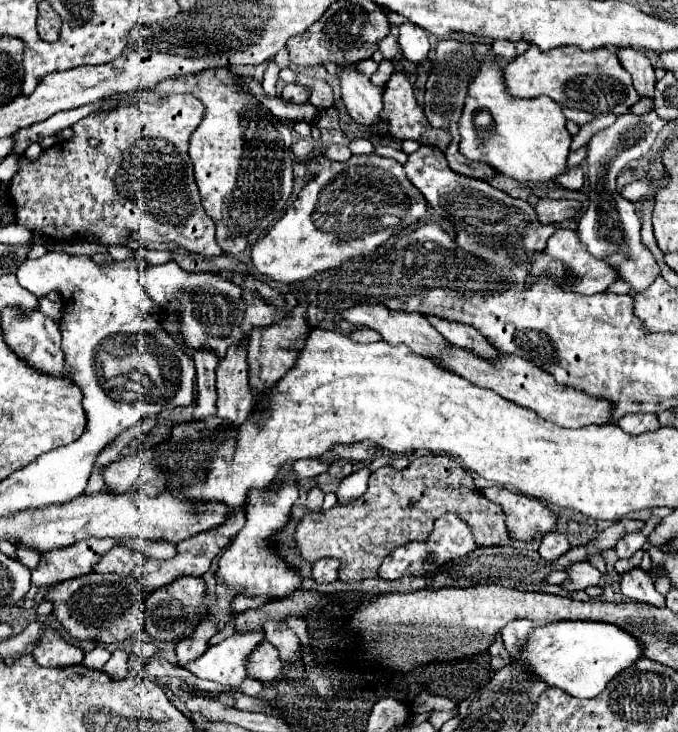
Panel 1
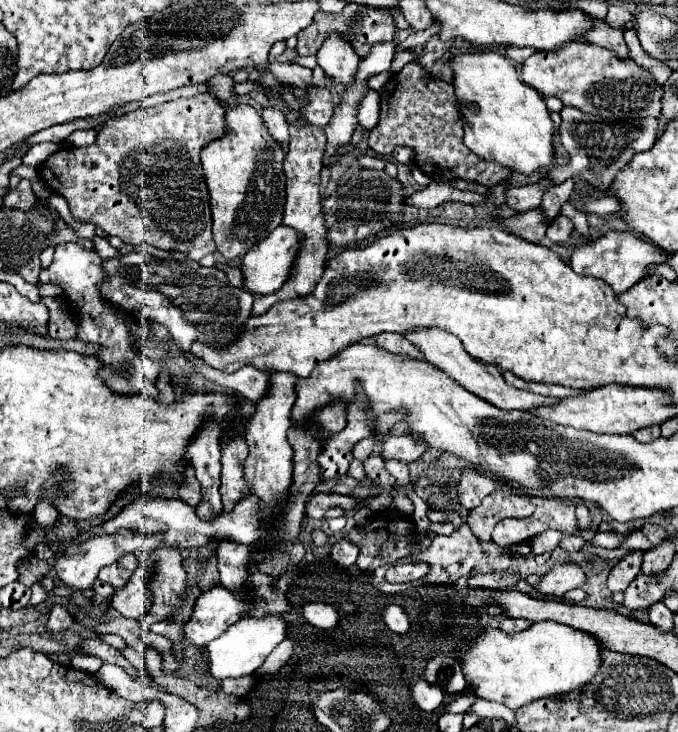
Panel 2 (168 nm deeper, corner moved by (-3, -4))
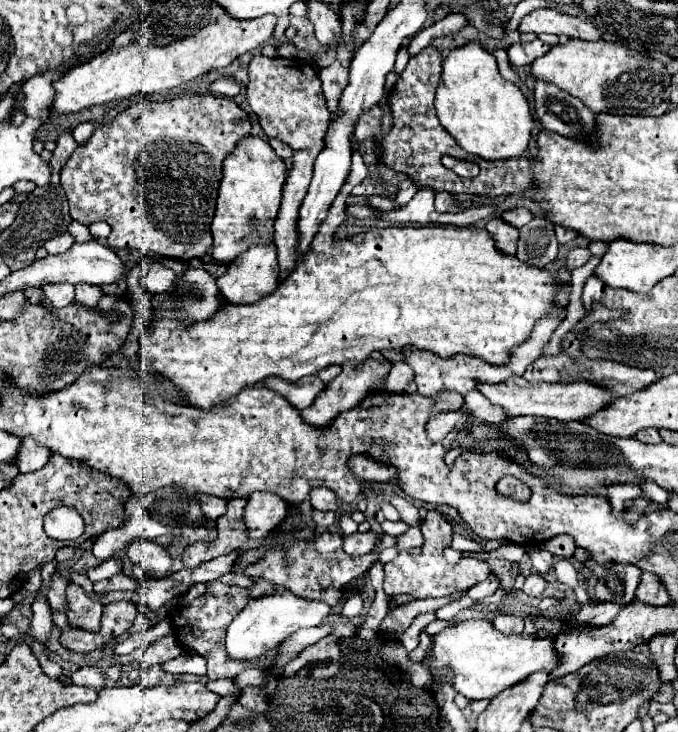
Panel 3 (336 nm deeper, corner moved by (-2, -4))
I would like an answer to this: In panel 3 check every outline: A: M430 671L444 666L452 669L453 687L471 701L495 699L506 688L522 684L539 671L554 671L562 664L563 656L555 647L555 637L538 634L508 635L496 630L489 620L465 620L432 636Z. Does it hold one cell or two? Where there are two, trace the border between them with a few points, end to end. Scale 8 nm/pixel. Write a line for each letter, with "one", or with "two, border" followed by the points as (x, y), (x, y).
A: one

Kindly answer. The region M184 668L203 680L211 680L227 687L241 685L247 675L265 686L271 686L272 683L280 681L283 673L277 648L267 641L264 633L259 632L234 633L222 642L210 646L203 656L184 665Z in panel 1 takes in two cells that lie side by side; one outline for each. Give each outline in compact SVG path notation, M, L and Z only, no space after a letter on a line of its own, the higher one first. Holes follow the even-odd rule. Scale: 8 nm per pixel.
M234 633L210 646L203 656L184 668L203 680L227 687L239 686L247 678L245 660L252 655L253 648L265 640L264 633Z
M267 639L253 648L252 655L245 660L245 666L247 675L265 686L280 681L283 673L278 650Z

